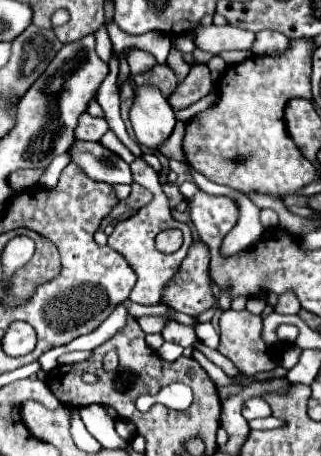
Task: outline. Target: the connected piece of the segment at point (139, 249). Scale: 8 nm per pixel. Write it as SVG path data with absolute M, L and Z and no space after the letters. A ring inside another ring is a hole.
M137 158L137 160L131 162L131 172L133 172L133 182L143 184L145 188L149 188L155 198L151 200L151 204L147 204L145 208L137 210L133 216L129 216L125 220L119 220L115 224L113 234L109 236L107 244L113 250L117 250L119 254L123 254L125 260L131 264L131 268L137 272L137 284L131 290L129 298L133 302L137 302L137 304L149 304L151 306L151 304L159 304L161 302L161 292L173 280L173 276L179 272L179 266L181 266L189 246L193 244L193 238L191 238L191 228L187 224L173 220L171 208L169 208L169 200L163 194L163 188L161 188L161 182L159 182L159 174L143 158ZM169 228L179 228L183 232L183 246L177 252L173 252L173 254L161 254L155 248L155 236L161 230L169 230Z

